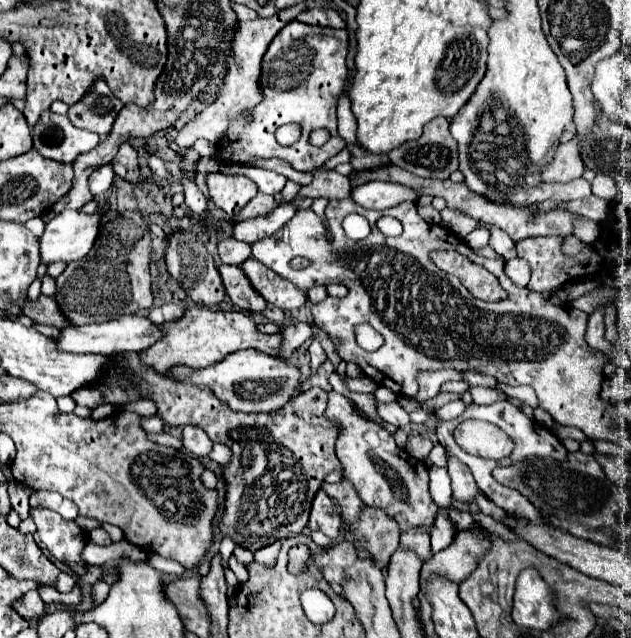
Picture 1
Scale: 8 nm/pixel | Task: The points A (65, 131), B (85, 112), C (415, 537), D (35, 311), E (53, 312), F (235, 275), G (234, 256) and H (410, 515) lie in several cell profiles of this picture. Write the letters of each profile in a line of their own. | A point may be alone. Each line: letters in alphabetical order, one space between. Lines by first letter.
A
B
C
D E
F
G
H

